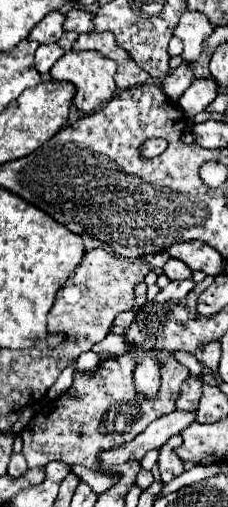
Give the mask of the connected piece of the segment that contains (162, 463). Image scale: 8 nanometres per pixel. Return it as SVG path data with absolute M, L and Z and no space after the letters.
M180 435L172 437L172 439L170 439L166 445L162 445L162 449L160 449L158 469L160 469L160 479L162 479L162 483L172 481L174 477L178 477L178 475L184 471L182 459L176 457L176 453L174 453L174 447L178 447L178 443L180 443Z

